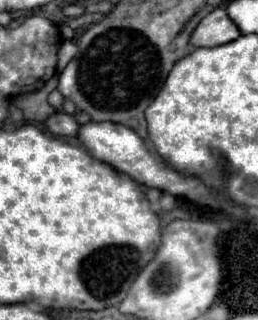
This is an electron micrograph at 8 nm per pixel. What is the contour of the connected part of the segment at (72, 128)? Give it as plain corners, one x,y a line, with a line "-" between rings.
57,113
47,119
45,123
53,135
63,135
63,137
75,137
79,133
79,121
67,113

